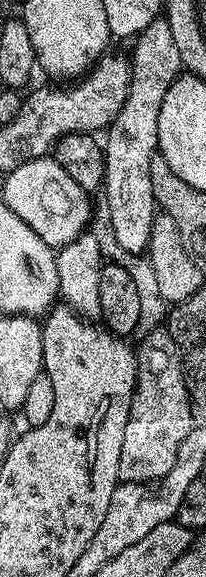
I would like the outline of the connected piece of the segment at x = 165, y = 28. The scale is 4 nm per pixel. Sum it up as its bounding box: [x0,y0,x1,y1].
[104,16,184,256]

